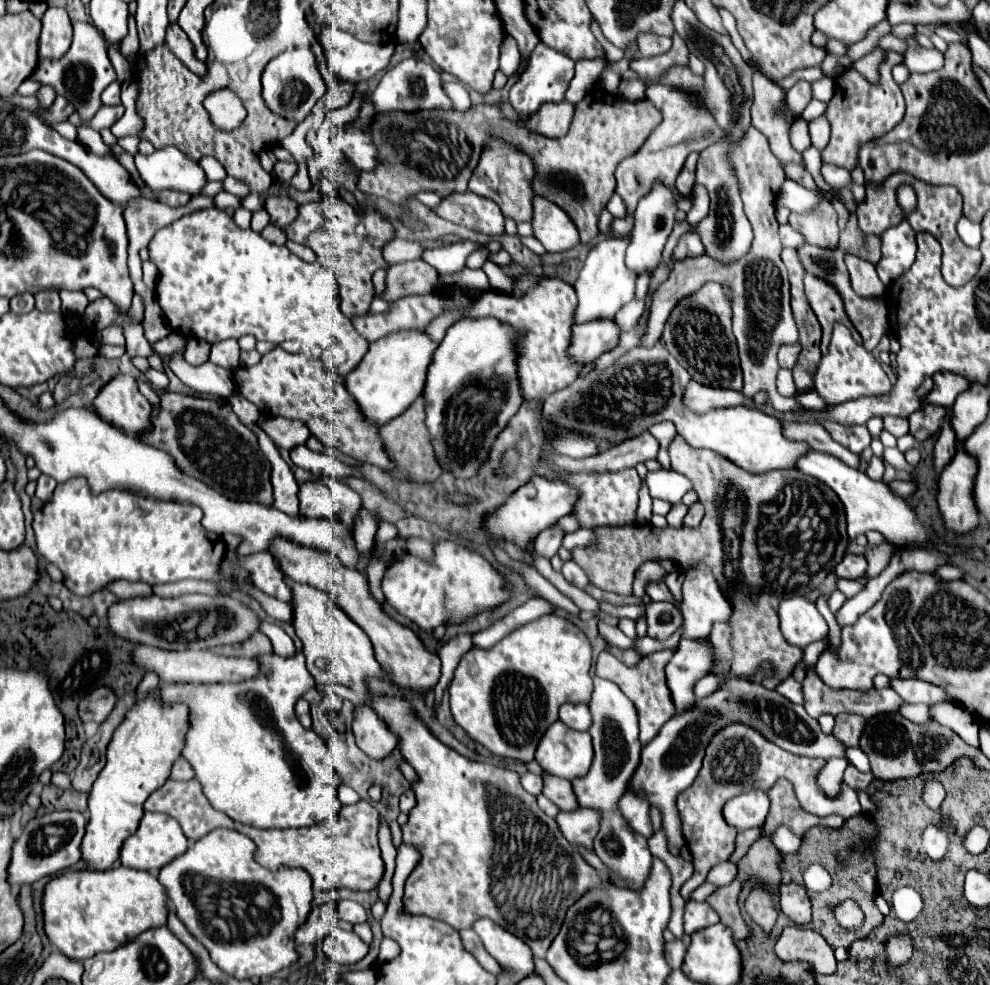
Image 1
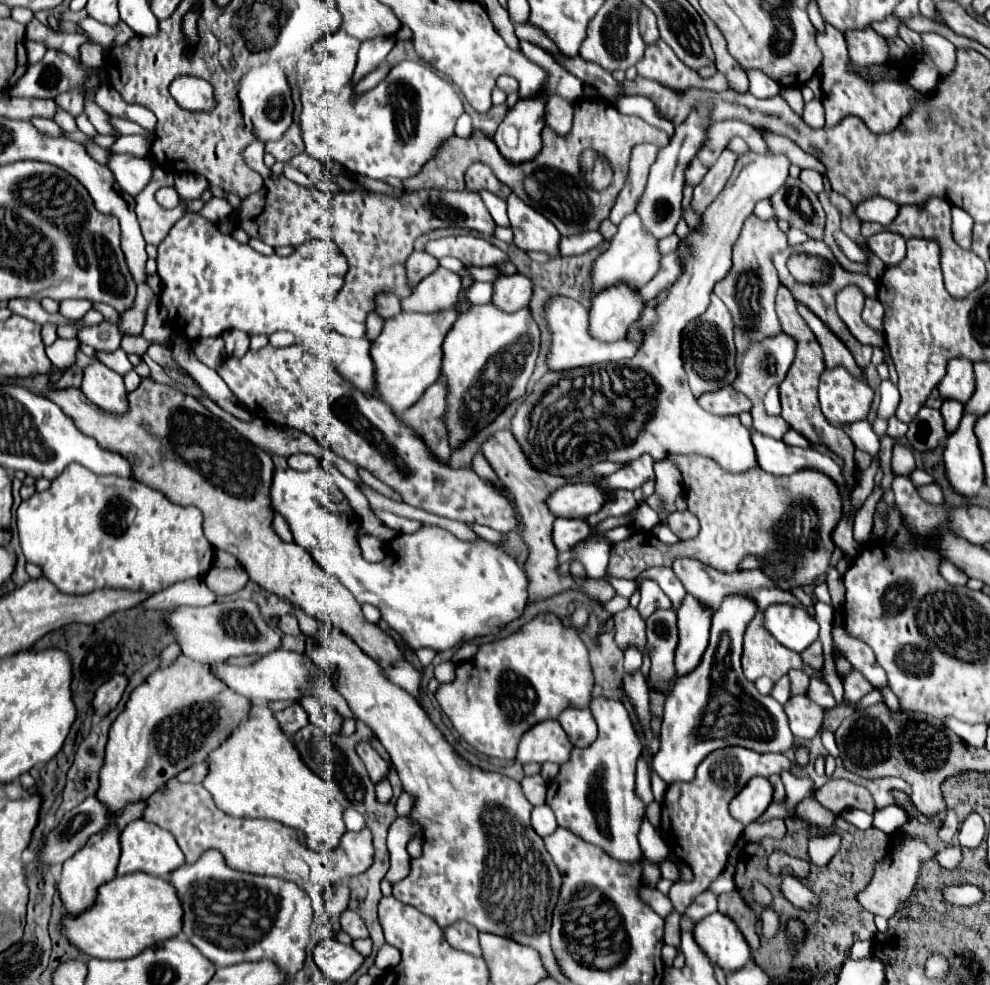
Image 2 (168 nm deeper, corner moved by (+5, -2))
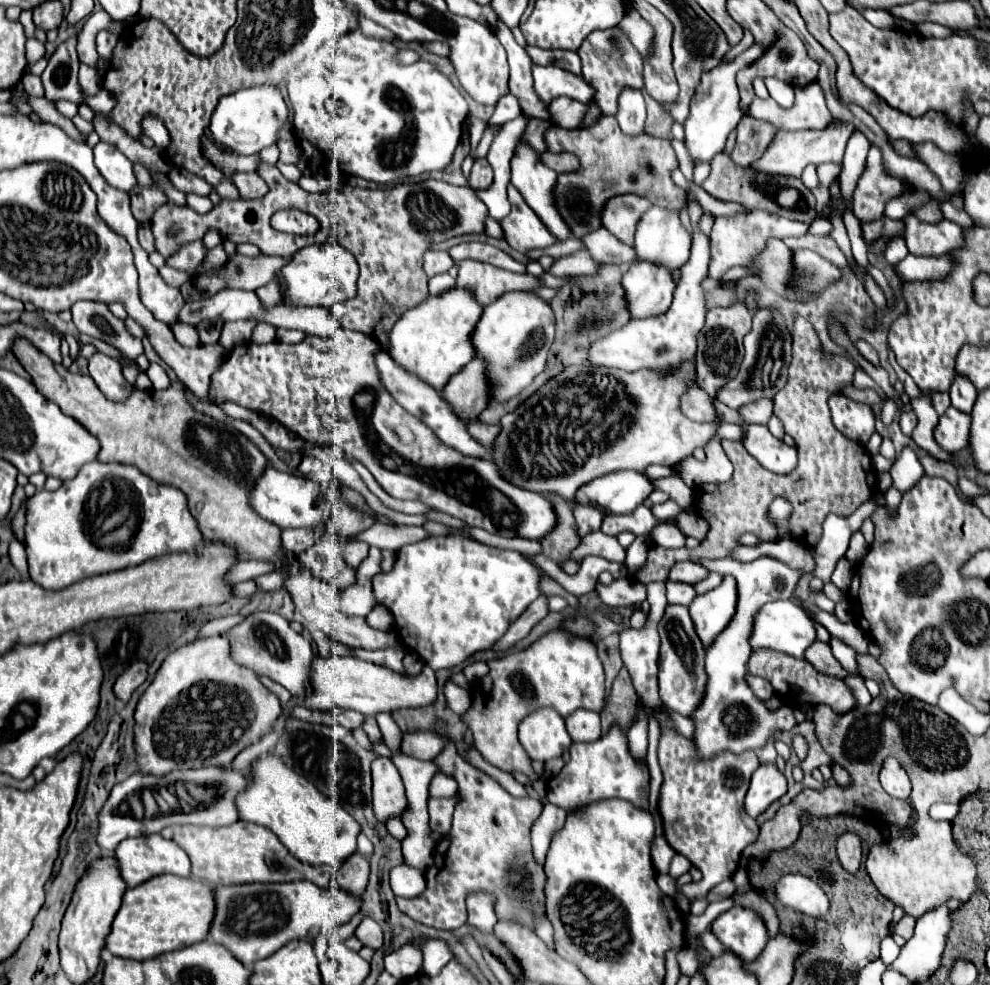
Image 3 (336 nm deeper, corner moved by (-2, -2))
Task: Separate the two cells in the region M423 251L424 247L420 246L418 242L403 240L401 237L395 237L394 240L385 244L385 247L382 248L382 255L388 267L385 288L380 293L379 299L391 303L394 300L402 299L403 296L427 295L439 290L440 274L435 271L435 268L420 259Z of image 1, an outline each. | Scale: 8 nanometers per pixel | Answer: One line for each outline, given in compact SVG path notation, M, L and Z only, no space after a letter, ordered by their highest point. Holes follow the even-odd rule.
M395 237L382 248L382 255L385 263L388 266L393 266L397 263L420 259L423 251L424 247L420 246L418 242L410 242L401 237Z
M415 259L408 262L401 262L388 266L386 269L385 288L380 293L379 299L393 302L397 299L402 299L407 295L427 295L432 291L439 290L438 284L440 282L440 274L435 271L435 268L426 264L421 259Z

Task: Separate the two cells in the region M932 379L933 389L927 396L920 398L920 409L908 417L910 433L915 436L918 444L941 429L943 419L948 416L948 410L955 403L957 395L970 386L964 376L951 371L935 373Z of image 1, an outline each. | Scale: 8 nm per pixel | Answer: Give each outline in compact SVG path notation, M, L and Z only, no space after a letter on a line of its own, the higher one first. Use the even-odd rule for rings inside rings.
M942 371L932 375L933 389L927 396L920 398L922 405L936 404L944 406L947 411L955 403L957 395L968 390L970 383L964 379L964 376L956 374L956 372Z
M924 404L920 409L908 417L910 425L910 433L915 436L917 443L923 443L925 439L929 439L935 435L943 423L943 419L948 416L948 411L944 406L936 404Z

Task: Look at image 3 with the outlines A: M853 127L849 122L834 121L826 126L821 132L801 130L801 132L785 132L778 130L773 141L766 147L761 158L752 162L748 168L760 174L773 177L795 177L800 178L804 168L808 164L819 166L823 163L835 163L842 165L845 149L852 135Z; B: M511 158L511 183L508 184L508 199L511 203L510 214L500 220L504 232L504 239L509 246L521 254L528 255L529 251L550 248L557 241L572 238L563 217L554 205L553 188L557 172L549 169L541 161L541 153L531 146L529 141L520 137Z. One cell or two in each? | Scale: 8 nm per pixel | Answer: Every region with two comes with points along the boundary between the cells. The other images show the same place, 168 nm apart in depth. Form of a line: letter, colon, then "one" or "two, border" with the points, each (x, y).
A: one
B: two, border (512, 183), (527, 205), (557, 240)

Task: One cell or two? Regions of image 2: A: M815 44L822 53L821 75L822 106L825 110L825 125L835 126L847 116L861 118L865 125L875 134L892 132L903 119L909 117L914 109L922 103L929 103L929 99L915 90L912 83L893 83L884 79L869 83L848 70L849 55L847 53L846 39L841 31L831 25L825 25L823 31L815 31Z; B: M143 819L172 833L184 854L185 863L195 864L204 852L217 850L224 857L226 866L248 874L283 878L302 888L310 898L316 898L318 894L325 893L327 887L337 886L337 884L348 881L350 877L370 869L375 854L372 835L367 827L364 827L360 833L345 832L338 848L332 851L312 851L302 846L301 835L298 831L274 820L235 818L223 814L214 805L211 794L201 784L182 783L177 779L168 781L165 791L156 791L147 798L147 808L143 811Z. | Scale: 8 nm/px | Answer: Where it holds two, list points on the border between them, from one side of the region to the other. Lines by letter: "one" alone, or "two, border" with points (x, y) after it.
A: one
B: one

